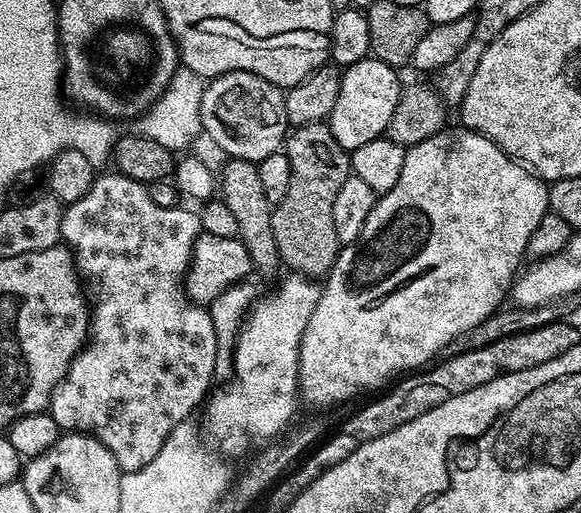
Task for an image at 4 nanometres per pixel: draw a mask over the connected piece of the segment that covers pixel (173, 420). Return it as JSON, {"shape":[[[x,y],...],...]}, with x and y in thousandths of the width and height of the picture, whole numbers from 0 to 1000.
{"shape":[[[188,333],[188,343],[167,341],[160,349],[155,370],[134,386],[134,394],[115,400],[107,417],[107,444],[103,466],[119,485],[126,507],[131,511],[133,532],[139,540],[158,544],[158,569],[155,561],[155,653],[139,678],[138,688],[124,700],[124,710],[117,715],[117,725],[100,745],[95,760],[90,762],[90,780],[84,784],[81,801],[90,805],[93,823],[112,844],[141,842],[160,850],[189,885],[196,885],[196,901],[203,901],[208,922],[236,920],[251,908],[270,889],[272,877],[286,862],[286,854],[299,838],[299,830],[318,825],[330,801],[343,797],[353,786],[361,758],[367,754],[365,741],[372,733],[372,682],[375,678],[375,659],[368,643],[368,628],[356,598],[349,591],[330,583],[320,554],[324,524],[330,513],[330,489],[337,478],[337,466],[348,458],[344,425],[336,411],[305,402],[287,405],[272,402],[258,386],[253,365],[238,357],[231,347],[217,347],[205,335]]]}

